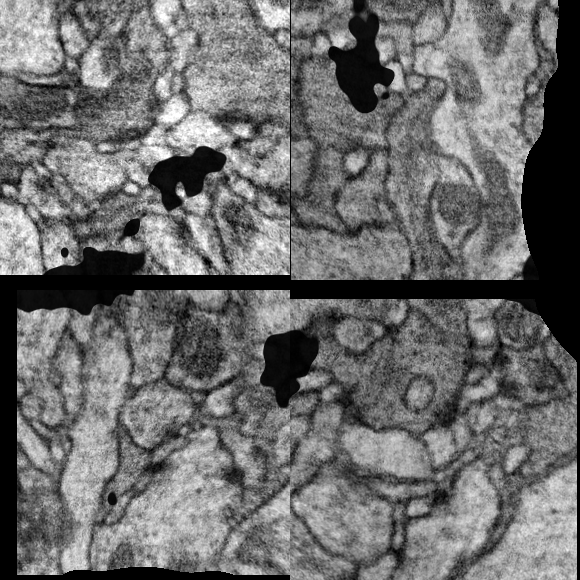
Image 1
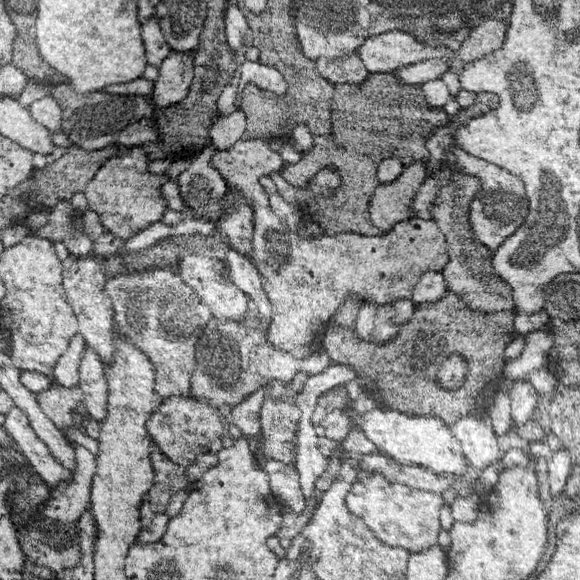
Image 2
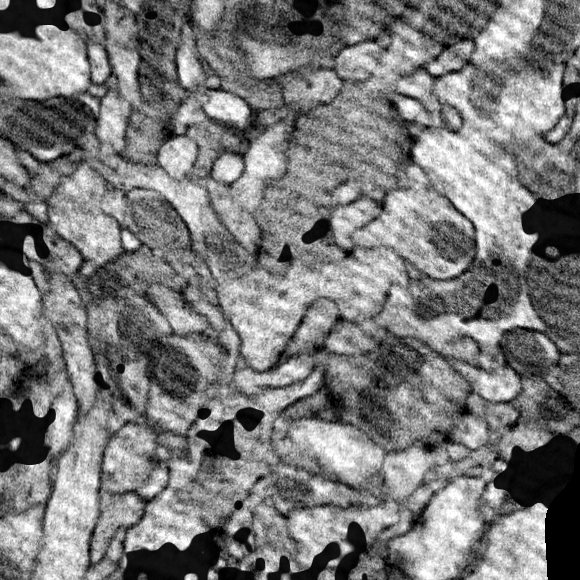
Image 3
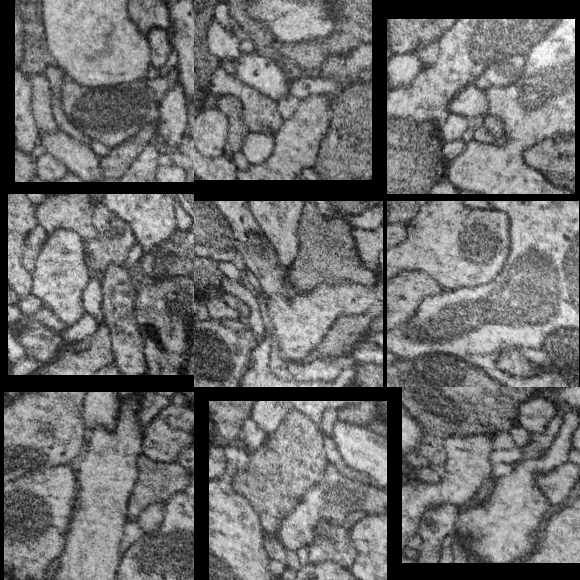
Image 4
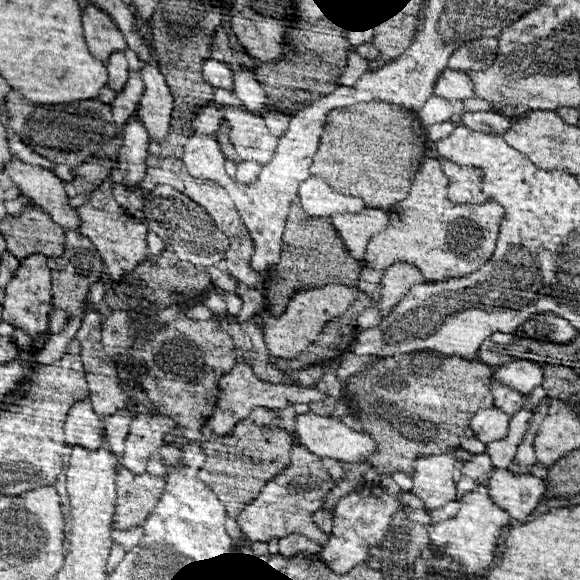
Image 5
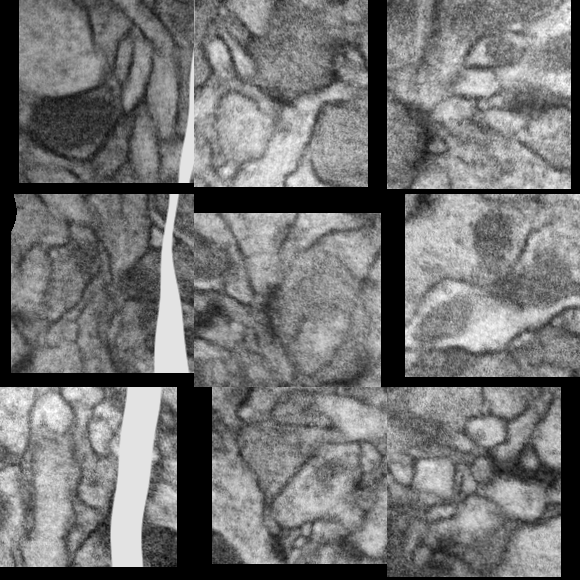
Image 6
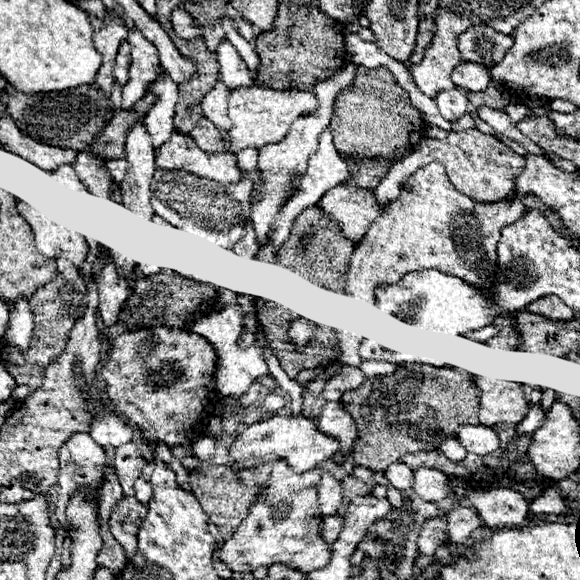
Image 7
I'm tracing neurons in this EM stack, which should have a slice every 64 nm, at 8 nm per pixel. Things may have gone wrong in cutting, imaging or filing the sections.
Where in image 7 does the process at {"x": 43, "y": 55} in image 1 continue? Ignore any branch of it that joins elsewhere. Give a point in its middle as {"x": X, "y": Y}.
{"x": 42, "y": 45}

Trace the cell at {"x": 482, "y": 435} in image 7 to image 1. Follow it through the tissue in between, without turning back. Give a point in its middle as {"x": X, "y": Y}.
{"x": 481, "y": 418}

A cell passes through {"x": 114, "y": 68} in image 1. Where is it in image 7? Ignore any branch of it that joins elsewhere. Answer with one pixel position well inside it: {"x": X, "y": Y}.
{"x": 136, "y": 188}

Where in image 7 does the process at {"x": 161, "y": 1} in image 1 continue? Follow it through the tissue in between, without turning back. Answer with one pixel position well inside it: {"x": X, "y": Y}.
{"x": 235, "y": 74}

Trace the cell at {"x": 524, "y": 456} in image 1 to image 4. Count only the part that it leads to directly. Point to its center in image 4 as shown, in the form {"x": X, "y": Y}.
{"x": 557, "y": 486}

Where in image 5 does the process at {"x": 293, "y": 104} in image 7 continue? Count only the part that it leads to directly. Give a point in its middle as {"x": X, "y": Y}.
{"x": 251, "y": 138}

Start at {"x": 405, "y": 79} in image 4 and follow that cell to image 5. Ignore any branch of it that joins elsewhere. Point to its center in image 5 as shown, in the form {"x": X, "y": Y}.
{"x": 369, "y": 52}

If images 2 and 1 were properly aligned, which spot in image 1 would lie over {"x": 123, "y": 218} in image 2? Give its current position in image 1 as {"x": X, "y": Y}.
{"x": 88, "y": 188}

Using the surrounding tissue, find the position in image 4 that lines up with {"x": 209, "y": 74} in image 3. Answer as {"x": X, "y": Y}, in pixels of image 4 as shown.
{"x": 241, "y": 38}

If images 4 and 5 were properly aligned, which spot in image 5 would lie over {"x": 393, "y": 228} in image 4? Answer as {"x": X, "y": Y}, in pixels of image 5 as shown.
{"x": 380, "y": 213}

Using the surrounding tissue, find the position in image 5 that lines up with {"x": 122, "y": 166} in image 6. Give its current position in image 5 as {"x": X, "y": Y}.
{"x": 110, "y": 174}

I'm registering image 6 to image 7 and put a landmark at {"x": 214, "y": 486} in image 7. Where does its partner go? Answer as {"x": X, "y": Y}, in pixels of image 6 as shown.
{"x": 262, "y": 446}

